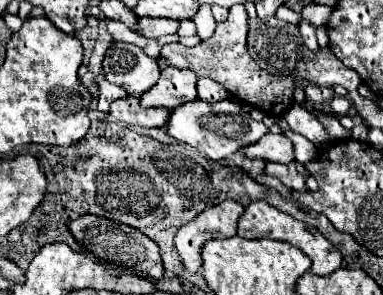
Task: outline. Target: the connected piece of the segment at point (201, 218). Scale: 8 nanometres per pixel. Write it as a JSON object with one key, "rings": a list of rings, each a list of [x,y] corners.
{"rings":[[[226,199],[216,207],[204,209],[200,215],[196,215],[196,219],[192,219],[192,223],[186,223],[178,229],[174,245],[188,271],[200,269],[200,251],[206,241],[236,235],[236,221],[242,211],[244,207],[240,203]]]}

